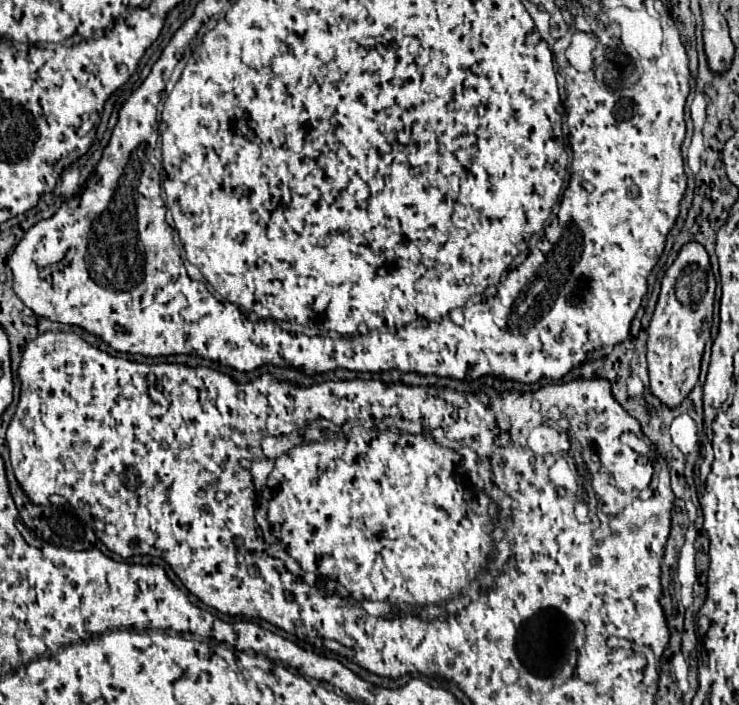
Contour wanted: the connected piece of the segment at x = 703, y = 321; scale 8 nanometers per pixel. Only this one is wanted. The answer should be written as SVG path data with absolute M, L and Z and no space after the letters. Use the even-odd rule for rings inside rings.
M687 242L679 250L677 258L667 268L661 280L661 292L649 324L649 338L647 338L651 392L669 408L679 406L699 380L703 346L709 340L709 330L713 320L713 296L715 296L715 278L711 272L709 256L699 242Z

